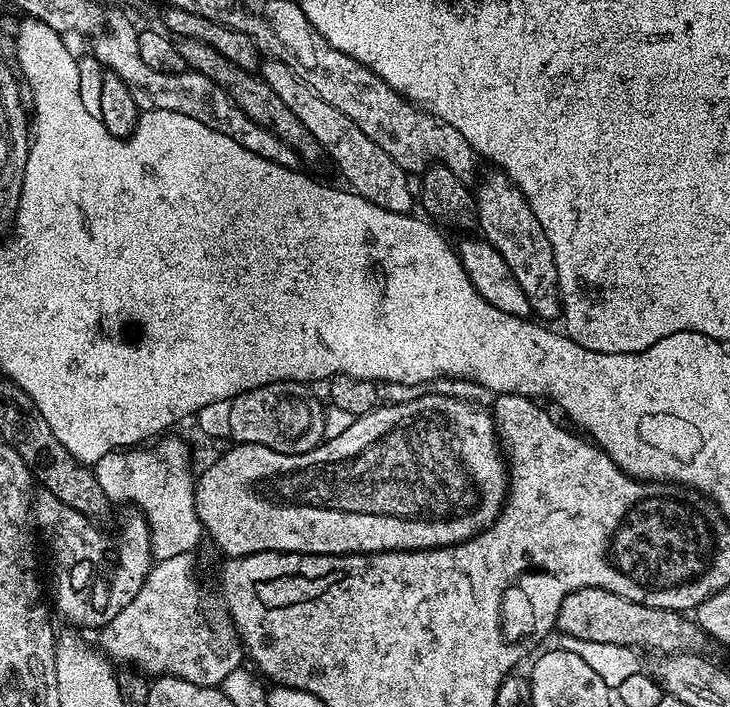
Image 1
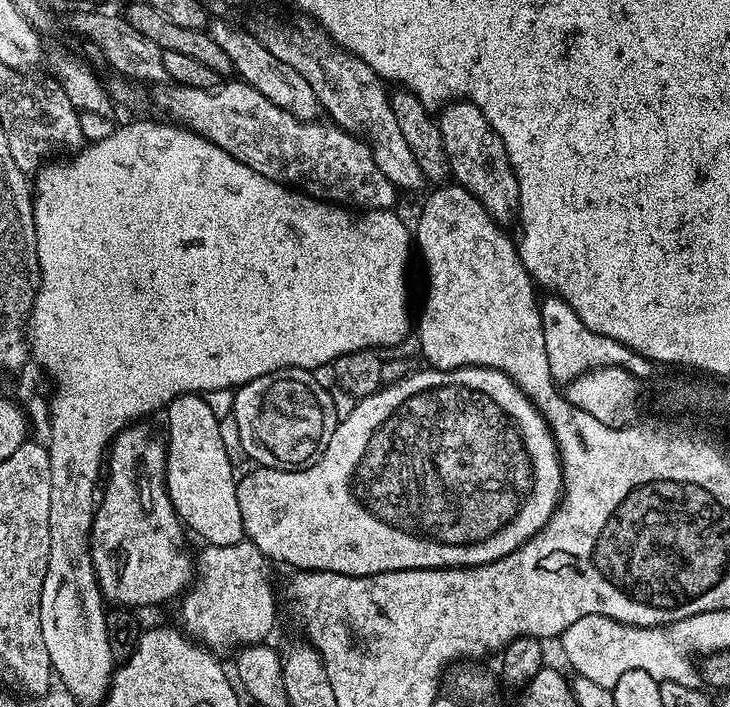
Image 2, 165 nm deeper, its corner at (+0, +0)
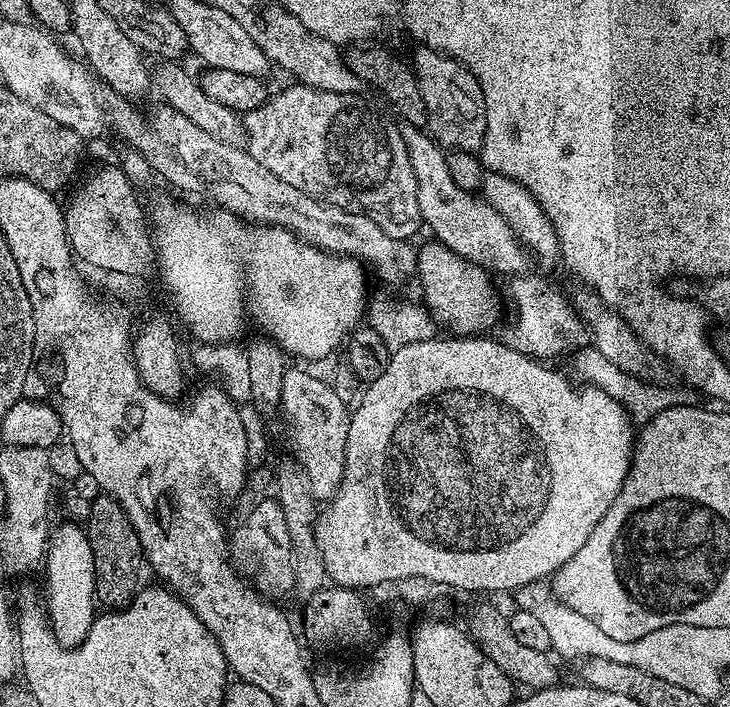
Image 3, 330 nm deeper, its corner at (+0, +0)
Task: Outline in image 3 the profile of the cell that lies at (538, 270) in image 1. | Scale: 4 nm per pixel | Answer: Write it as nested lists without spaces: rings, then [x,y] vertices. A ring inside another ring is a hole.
[[[423,46],[415,50],[410,67],[416,73],[418,90],[426,102],[427,131],[445,150],[479,153],[486,134],[486,106],[478,78],[474,78],[472,71],[452,56]]]

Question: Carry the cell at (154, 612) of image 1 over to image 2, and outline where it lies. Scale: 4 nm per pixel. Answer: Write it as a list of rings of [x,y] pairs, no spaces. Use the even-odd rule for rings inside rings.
[[[245,538],[234,546],[214,546],[209,544],[194,560],[194,583],[183,593],[180,604],[179,627],[191,636],[197,644],[203,644],[213,653],[220,654],[223,648],[232,650],[250,644],[262,644],[276,628],[276,592],[272,589],[272,572],[268,569],[269,557],[253,541]]]

